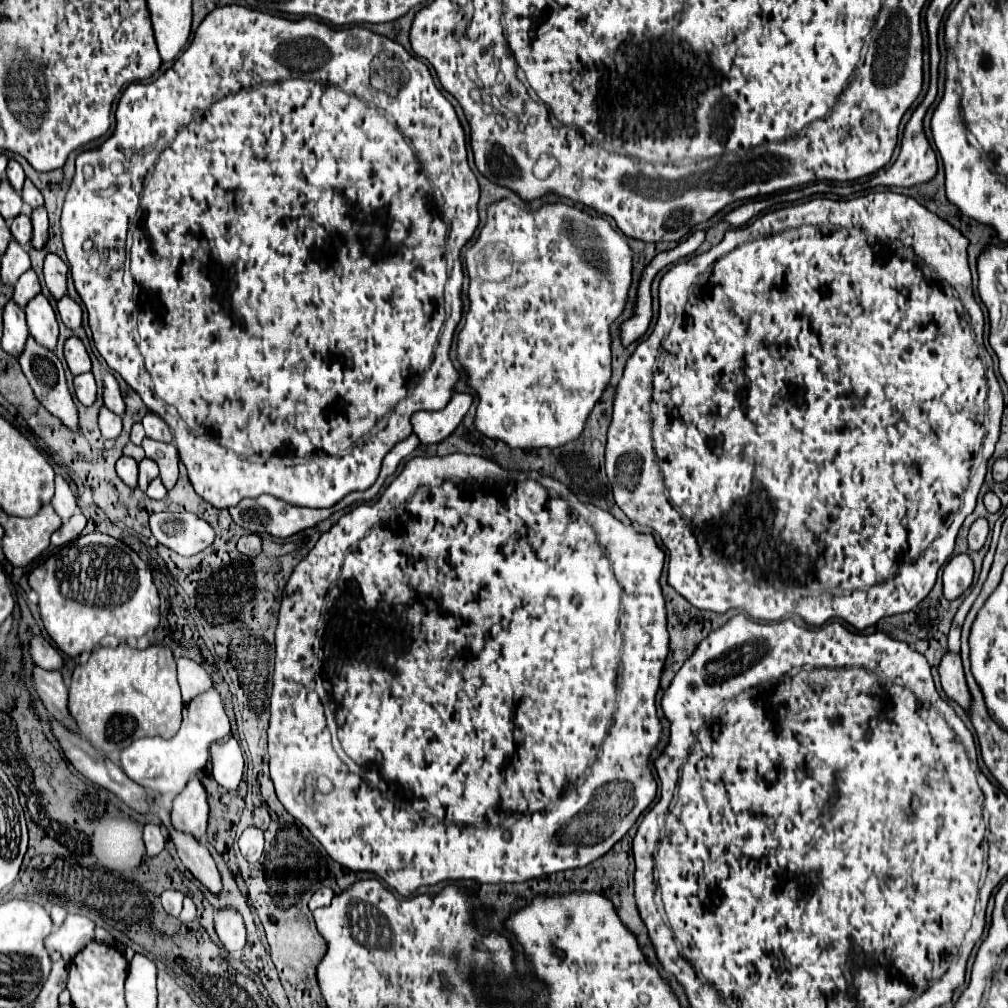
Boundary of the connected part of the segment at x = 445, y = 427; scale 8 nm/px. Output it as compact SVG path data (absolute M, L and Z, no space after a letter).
M456 393L454 399L440 411L418 411L412 415L412 427L418 439L428 443L440 443L454 433L464 415L468 413L474 397L470 393Z

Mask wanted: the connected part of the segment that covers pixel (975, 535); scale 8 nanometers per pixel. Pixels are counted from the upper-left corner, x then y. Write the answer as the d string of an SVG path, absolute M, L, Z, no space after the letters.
M980 517L980 519L976 519L972 523L970 533L968 533L968 547L970 547L970 551L982 549L986 537L988 537L988 521L986 521L986 517Z

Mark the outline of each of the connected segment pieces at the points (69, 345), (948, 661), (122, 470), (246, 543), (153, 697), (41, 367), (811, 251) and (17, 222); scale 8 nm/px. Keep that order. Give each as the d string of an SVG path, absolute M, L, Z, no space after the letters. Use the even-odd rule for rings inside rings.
M70 337L64 343L64 357L66 363L72 371L72 375L80 375L80 373L88 373L90 371L90 357L86 353L86 347L82 345L82 341L78 337Z
M950 651L944 653L940 665L938 665L938 673L940 673L940 683L944 693L956 701L958 705L962 705L962 709L968 711L970 705L970 693L964 681L964 671L962 671L962 663L960 663L960 655L950 655Z
M120 457L116 463L116 473L128 487L134 489L138 485L138 463L134 459Z
M244 535L238 539L238 551L248 557L256 557L262 551L262 539L258 535Z
M106 635L92 651L86 651L86 663L78 665L72 673L68 709L78 723L80 735L108 755L122 751L132 741L142 737L170 739L180 729L184 701L180 697L180 687L176 681L176 659L172 651L166 645L150 645L148 649L140 651L134 649L137 648L136 643L136 637L118 639L116 635Z
M28 337L26 347L24 347L22 355L18 357L18 361L20 361L20 367L22 367L24 375L26 375L26 379L30 381L30 387L34 389L36 399L38 399L52 415L56 415L66 427L76 429L76 427L78 427L78 411L76 411L76 405L74 405L74 401L72 401L72 395L70 395L70 391L68 391L68 387L66 387L64 367L62 367L62 363L60 363L60 359L54 355L54 351L50 351L50 349L38 345L38 343L34 343L34 339Z
M884 191L884 193L868 193L864 197L856 199L844 199L844 201L834 201L826 197L812 199L808 203L800 205L790 205L782 207L776 211L770 211L762 217L758 217L750 227L736 227L726 231L724 239L714 245L710 251L684 259L676 263L660 281L660 315L656 321L656 327L644 339L636 351L630 355L624 375L616 387L614 395L614 415L612 423L608 427L608 443L606 443L606 473L612 485L612 493L616 499L616 505L626 513L630 521L636 521L640 525L652 527L664 541L664 547L668 549L670 555L670 565L668 565L668 583L684 597L688 599L694 607L698 609L708 609L708 611L728 611L728 609L742 609L750 617L760 619L760 621L780 621L786 615L800 615L806 619L810 625L822 625L830 619L842 619L850 623L854 629L864 629L874 623L878 623L882 617L890 617L896 613L906 613L914 609L934 587L936 575L948 555L952 555L954 541L958 535L958 529L962 526L964 519L974 511L978 497L978 487L984 483L984 475L988 459L994 453L994 445L998 441L998 419L1002 419L1004 411L1004 401L1002 401L1002 391L996 375L994 375L993 360L984 345L984 324L985 317L982 315L980 305L974 299L972 291L972 275L968 267L968 239L954 227L950 227L946 221L942 221L938 215L922 207L916 199Z
M18 215L18 217L14 217L14 221L12 221L12 225L10 225L10 231L12 231L12 237L14 237L20 245L30 243L30 237L32 237L30 217L28 217L28 215Z

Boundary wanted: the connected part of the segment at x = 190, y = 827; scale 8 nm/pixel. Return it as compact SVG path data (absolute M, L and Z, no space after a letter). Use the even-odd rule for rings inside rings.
M194 777L184 787L184 791L174 799L172 825L176 829L192 833L196 839L200 839L206 833L206 821L208 821L206 791L204 791L204 785L200 783L200 779Z

